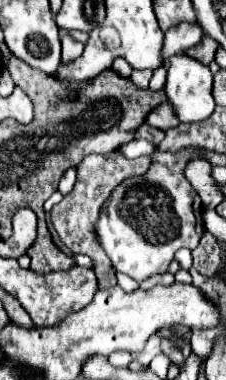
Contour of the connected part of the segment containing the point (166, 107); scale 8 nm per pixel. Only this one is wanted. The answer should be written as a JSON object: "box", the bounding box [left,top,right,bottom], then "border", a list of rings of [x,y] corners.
{"box":[145,102,179,130],"border":[[[163,102],[159,104],[157,108],[153,108],[149,112],[149,116],[145,118],[147,124],[151,124],[153,128],[159,128],[159,130],[169,130],[169,128],[175,128],[179,124],[179,120],[175,120],[175,114],[171,112],[171,104]]]}

